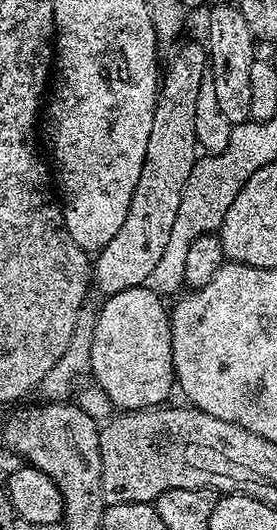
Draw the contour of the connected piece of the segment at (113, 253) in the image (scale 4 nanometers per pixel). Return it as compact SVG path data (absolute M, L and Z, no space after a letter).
M186 42L167 62L165 59L158 103L152 116L152 133L148 136L148 152L144 156L144 168L140 168L140 180L136 180L132 204L128 204L128 216L124 216L120 232L116 232L116 236L112 236L112 240L108 240L108 244L104 244L104 248L97 251L92 262L92 282L102 296L109 296L133 286L147 285L160 255L168 245L168 235L172 232L176 212L180 212L180 196L184 196L184 184L188 184L188 175L200 157L200 147L196 140L196 96L200 92L200 80L207 70L208 50L203 43L201 46L198 42Z

